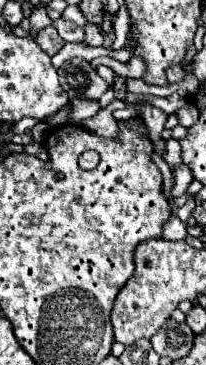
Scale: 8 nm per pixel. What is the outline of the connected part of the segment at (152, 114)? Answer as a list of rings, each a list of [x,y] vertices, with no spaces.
[[[141,102],[141,118],[147,126],[147,132],[149,132],[149,140],[155,148],[155,152],[163,158],[163,152],[165,152],[165,140],[161,138],[161,132],[165,130],[165,120],[167,120],[167,114],[163,114],[159,108],[153,108],[145,102]]]

